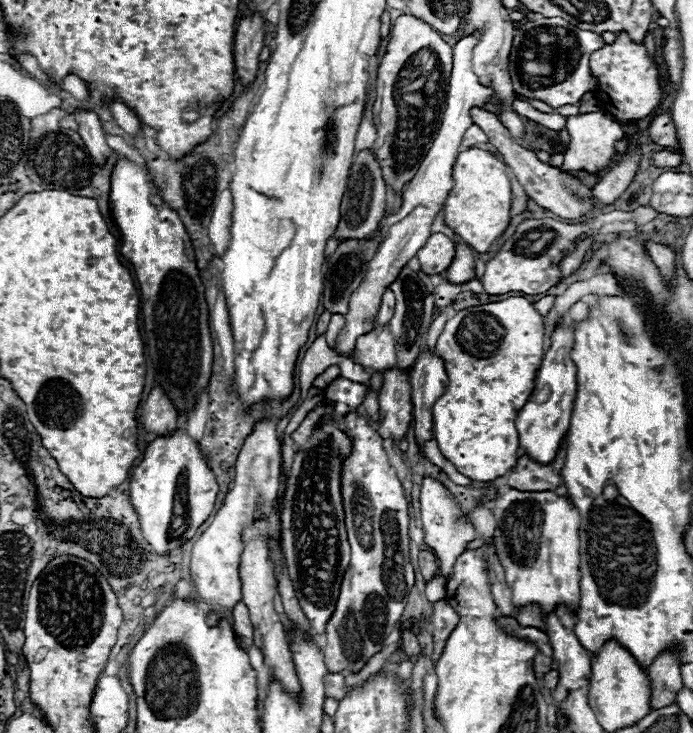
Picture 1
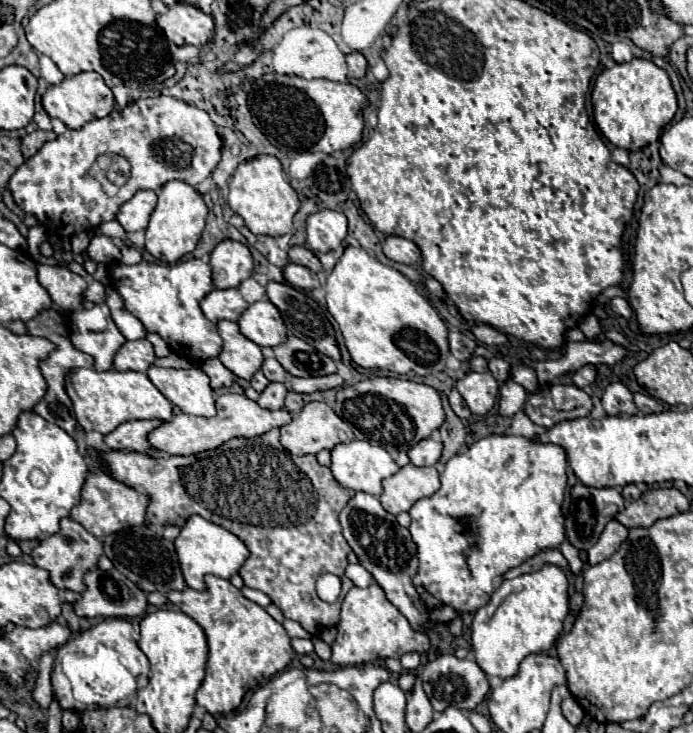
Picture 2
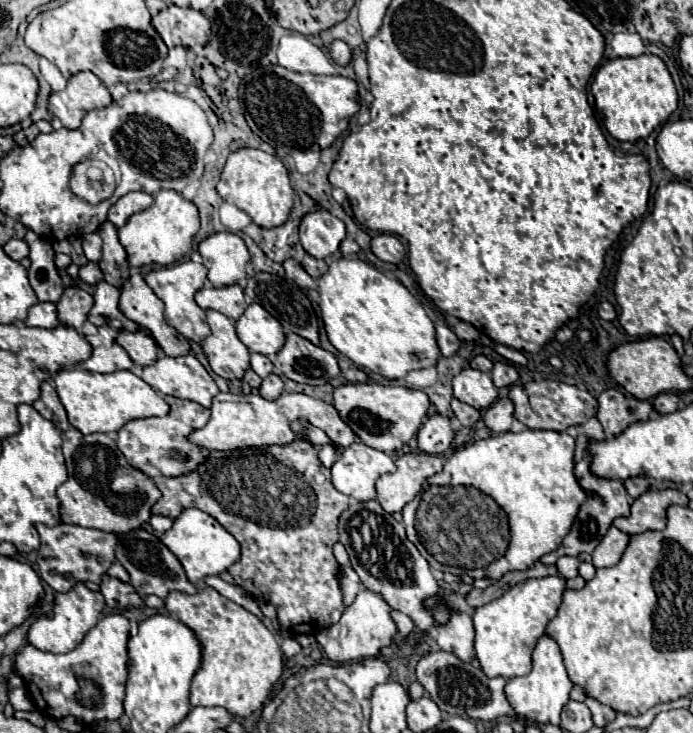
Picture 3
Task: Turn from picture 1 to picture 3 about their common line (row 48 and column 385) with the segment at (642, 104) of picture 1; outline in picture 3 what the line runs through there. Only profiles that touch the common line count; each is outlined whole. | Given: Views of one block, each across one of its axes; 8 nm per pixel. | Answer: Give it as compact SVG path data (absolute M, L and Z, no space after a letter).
M362 590L356 600L344 610L342 618L338 624L322 630L316 634L318 644L324 648L326 656L334 662L350 662L350 660L360 660L368 656L378 656L384 646L394 646L396 644L396 622L390 616L392 608L390 604L372 590Z

